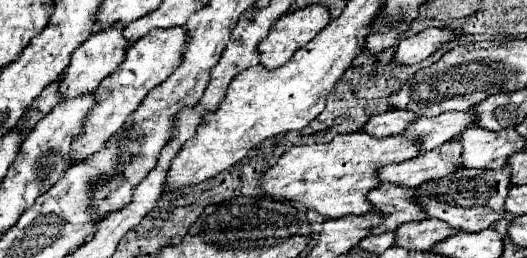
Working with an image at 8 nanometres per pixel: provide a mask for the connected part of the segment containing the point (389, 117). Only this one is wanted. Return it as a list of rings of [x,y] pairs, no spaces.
[[[393,108],[393,110],[387,110],[387,112],[383,112],[383,114],[373,116],[363,130],[369,132],[371,136],[383,138],[383,136],[401,134],[413,120],[417,120],[417,116],[413,116],[413,112],[395,110],[395,108]]]

